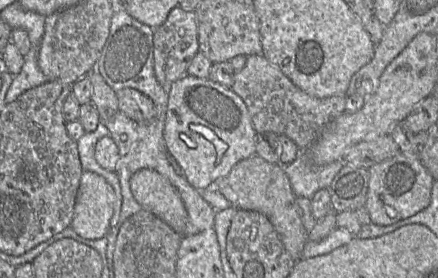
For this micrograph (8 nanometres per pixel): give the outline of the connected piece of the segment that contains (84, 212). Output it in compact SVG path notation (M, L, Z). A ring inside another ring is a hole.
M83 171L71 227L85 239L100 239L111 230L116 195L101 175Z

